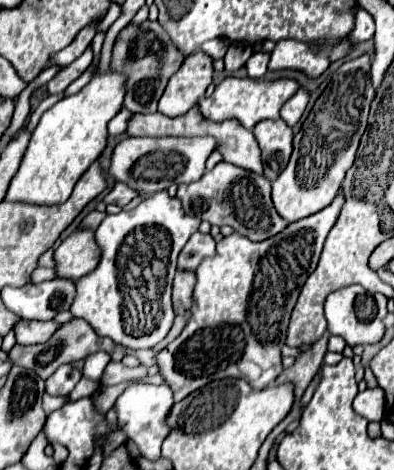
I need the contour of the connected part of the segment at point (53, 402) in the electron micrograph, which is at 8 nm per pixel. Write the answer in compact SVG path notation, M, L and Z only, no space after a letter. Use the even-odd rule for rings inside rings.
M44 395L42 397L42 407L44 407L44 411L50 415L54 409L60 409L64 403L66 403L66 399L68 397L52 397L52 395Z

